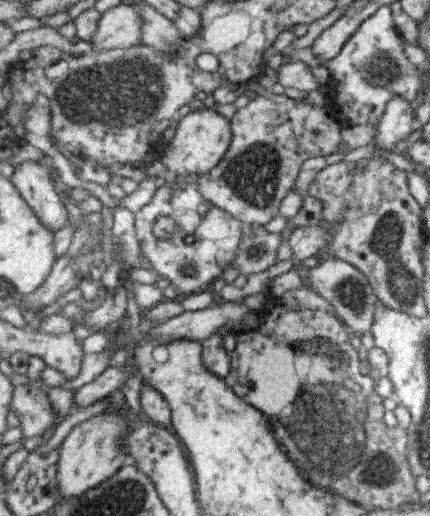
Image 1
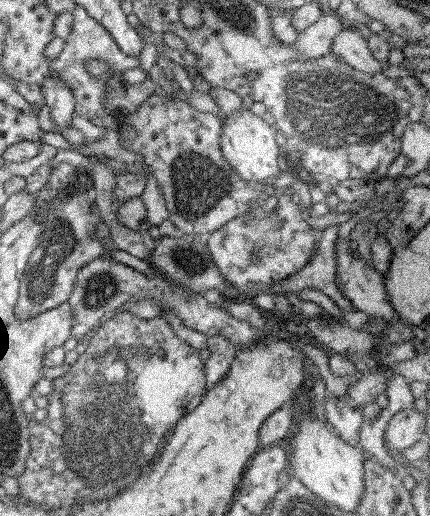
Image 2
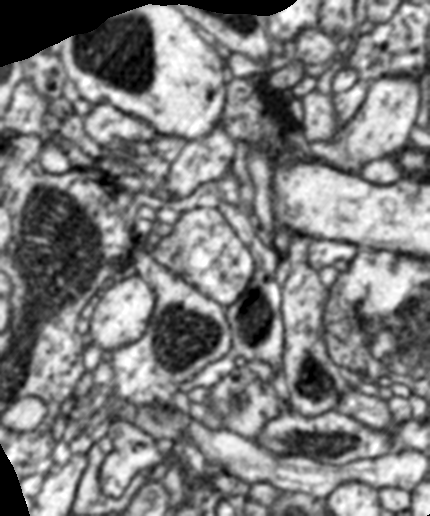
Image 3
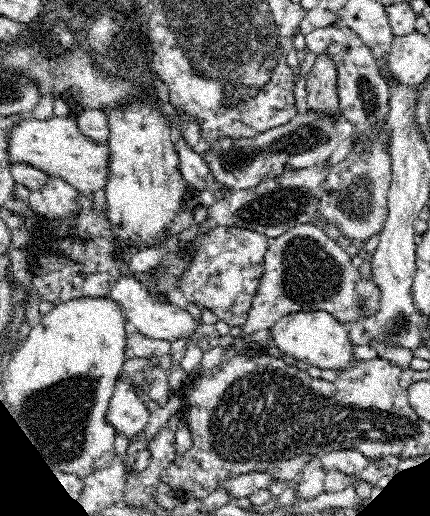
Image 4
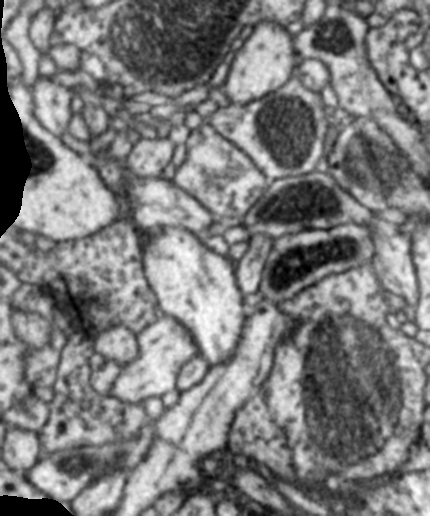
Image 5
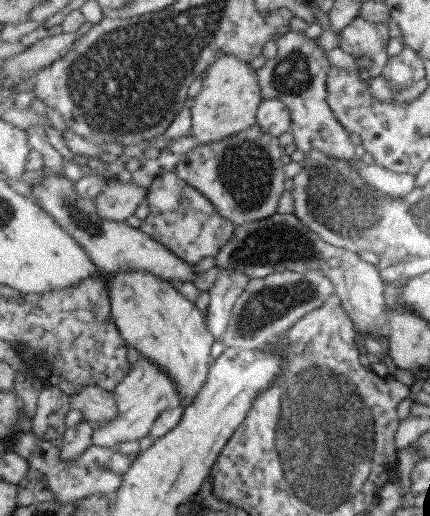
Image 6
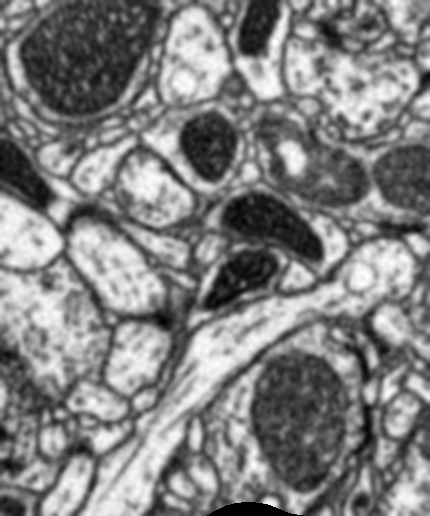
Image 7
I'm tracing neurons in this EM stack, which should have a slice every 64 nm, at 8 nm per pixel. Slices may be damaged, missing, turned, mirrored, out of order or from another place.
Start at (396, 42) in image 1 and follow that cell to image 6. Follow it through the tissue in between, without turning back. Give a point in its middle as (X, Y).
(367, 40)

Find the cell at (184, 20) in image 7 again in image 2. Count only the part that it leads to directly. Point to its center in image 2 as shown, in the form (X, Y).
(247, 142)

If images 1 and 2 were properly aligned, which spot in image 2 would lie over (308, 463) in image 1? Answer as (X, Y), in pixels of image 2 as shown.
(119, 467)

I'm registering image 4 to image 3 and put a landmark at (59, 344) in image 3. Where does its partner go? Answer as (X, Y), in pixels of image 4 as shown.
(353, 387)

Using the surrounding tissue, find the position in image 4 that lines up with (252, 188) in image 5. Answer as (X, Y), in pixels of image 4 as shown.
(248, 244)

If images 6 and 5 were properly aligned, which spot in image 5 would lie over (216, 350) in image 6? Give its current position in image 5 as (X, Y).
(246, 304)

